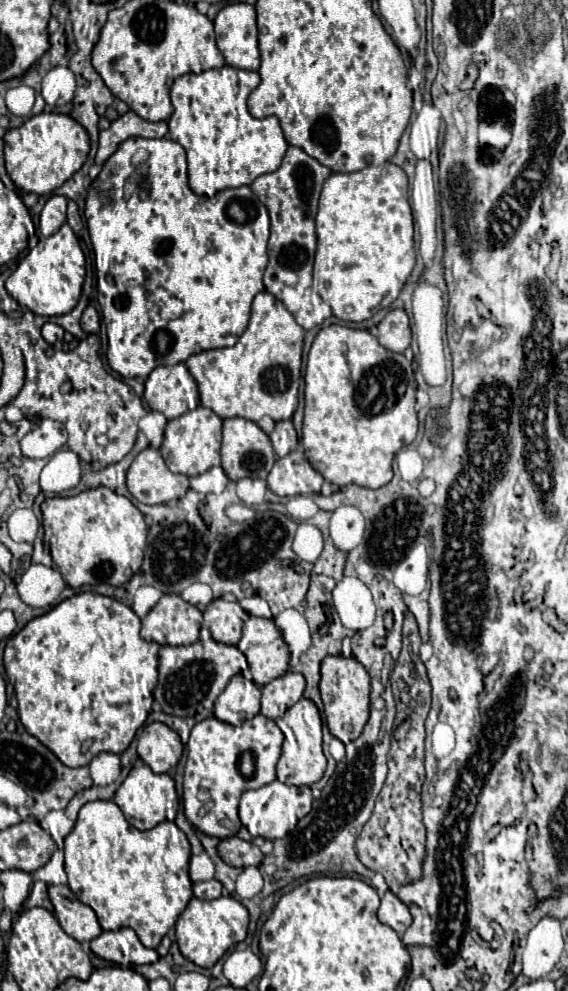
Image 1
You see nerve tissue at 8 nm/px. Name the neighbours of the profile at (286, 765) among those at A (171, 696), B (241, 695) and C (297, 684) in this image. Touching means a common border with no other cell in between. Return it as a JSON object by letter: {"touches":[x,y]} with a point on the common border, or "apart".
{"A":"apart","B":"apart","C":{"touches":[289,707]}}

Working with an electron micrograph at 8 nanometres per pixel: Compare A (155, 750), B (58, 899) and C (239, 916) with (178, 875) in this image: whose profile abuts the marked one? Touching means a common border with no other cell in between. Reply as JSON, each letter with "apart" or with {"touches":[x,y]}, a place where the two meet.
{"A":"apart","B":{"touches":[87,905]},"C":{"touches":[180,913]}}

